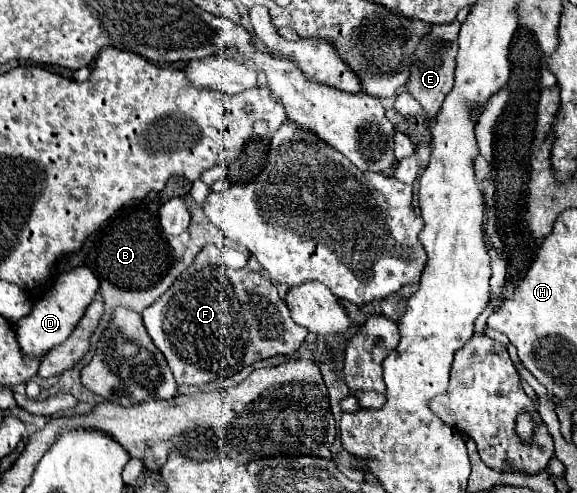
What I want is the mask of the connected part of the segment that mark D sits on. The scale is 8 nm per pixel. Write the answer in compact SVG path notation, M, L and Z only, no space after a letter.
M76 266L60 274L52 290L46 292L46 296L34 304L32 312L20 318L16 324L16 338L18 338L20 350L24 352L24 356L40 360L48 350L62 344L76 328L78 320L82 318L84 310L88 308L96 292L98 292L98 280L90 266Z

